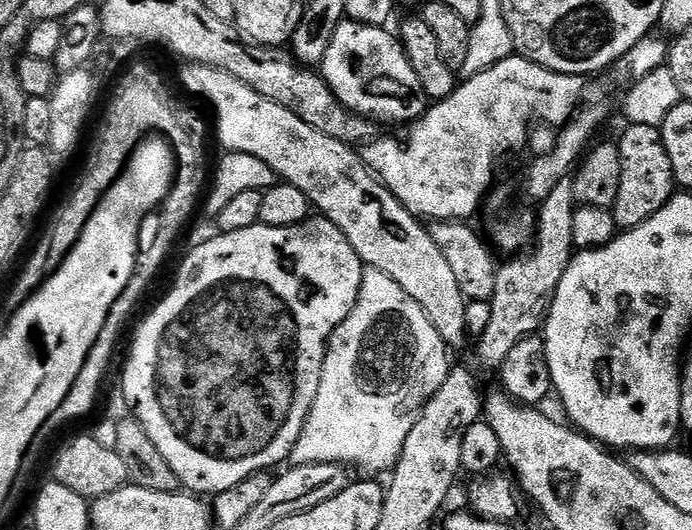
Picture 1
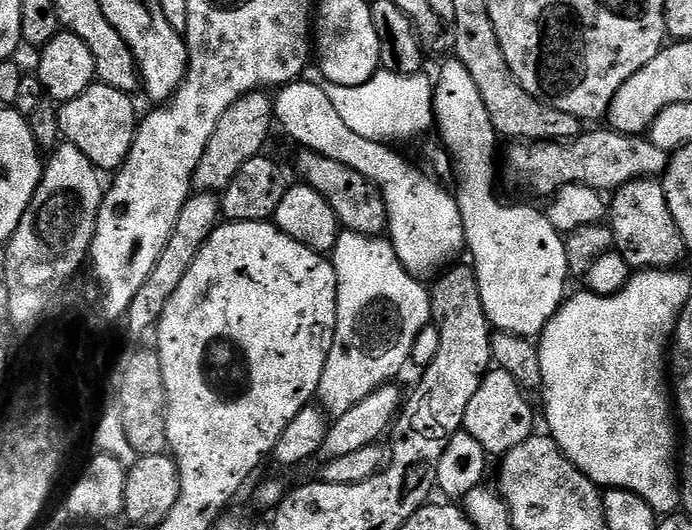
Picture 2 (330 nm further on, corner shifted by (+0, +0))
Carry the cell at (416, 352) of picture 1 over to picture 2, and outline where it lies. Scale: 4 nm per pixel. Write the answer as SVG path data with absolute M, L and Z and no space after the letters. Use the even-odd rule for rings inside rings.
M341 231L330 259L336 267L338 278L336 333L332 336L332 345L328 348L326 366L320 379L318 404L329 417L335 418L346 414L350 406L358 406L358 402L362 402L362 398L370 395L375 388L397 379L396 375L403 370L404 363L409 363L414 338L418 338L421 330L431 321L432 301L429 289L423 288L424 284L403 268L388 238Z

